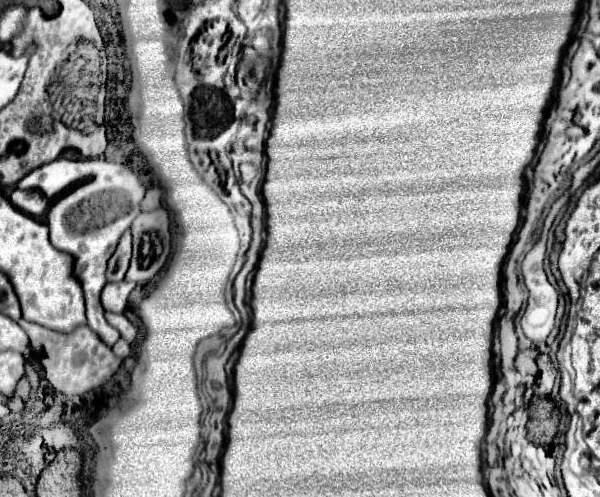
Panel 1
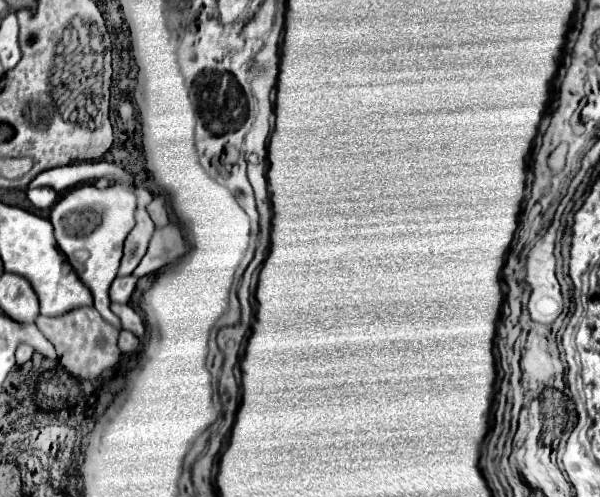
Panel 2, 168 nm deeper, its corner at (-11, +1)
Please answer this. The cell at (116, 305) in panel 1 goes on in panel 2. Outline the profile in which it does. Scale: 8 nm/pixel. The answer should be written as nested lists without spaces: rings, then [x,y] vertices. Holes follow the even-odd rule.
[[[127,275],[127,277],[115,277],[115,281],[111,283],[111,301],[115,303],[127,303],[133,289],[135,289],[137,277],[135,275]]]

